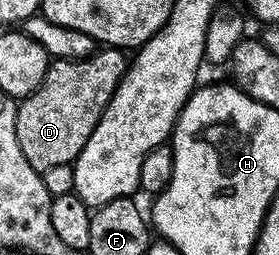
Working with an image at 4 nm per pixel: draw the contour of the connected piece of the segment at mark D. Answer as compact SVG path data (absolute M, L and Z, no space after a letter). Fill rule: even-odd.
M100 48L88 58L57 58L49 61L42 84L17 105L18 145L35 170L72 166L86 148L90 132L98 124L110 96L128 70L129 55L120 48Z

